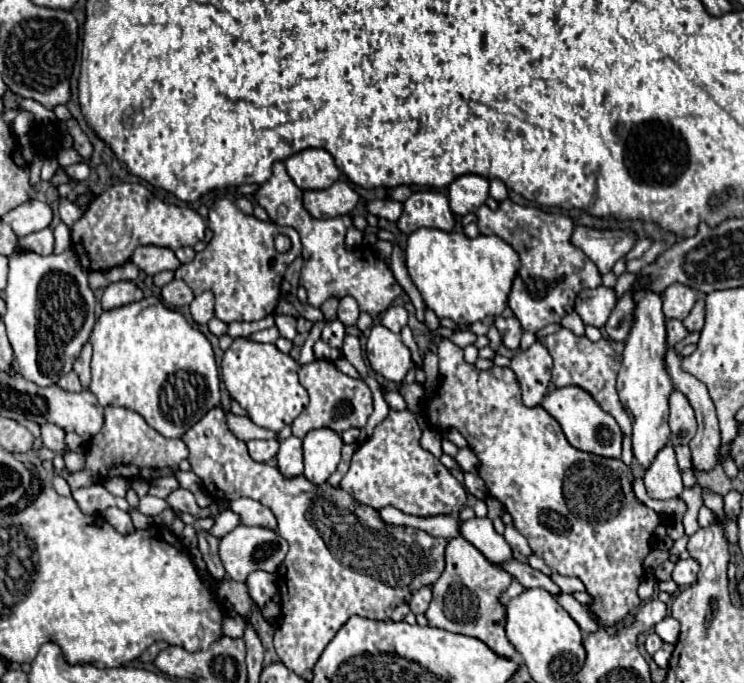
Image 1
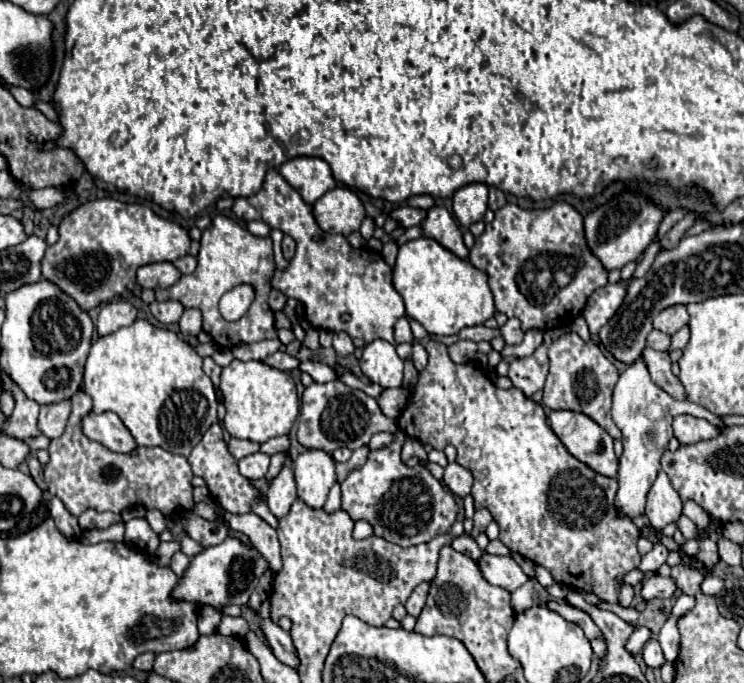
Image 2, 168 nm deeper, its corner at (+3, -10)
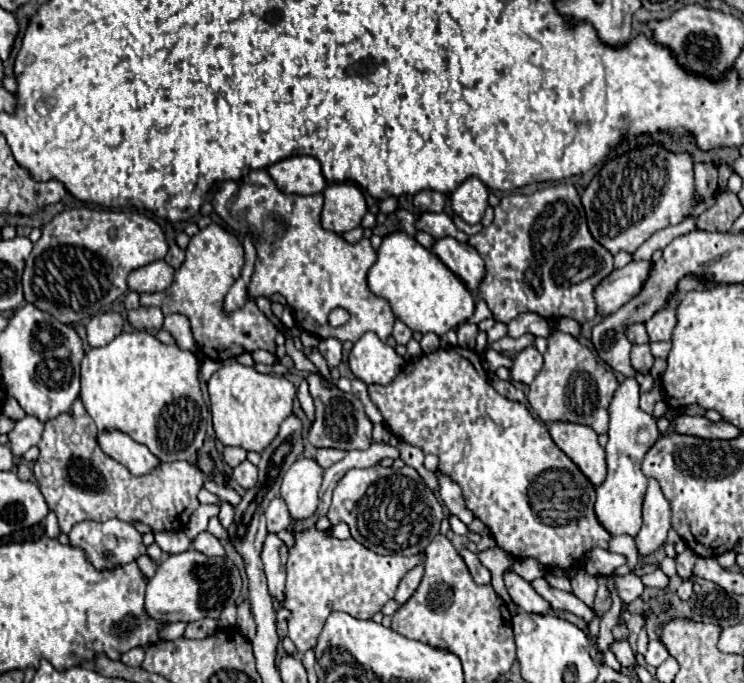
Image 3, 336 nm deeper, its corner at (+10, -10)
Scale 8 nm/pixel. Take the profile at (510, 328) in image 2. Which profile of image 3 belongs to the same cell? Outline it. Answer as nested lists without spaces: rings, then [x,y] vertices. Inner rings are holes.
[[[523,312],[517,318],[513,318],[507,326],[509,326],[509,336],[511,338],[519,338],[519,336],[523,336],[527,332],[547,338],[549,330],[551,330],[551,324],[545,318],[537,316],[535,312]]]

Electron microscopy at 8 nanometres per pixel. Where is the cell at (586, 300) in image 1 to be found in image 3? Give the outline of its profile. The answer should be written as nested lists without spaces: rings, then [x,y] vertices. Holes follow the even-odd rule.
[[[633,260],[625,268],[613,270],[597,288],[595,300],[599,314],[613,314],[623,304],[627,304],[637,292],[641,292],[641,284],[645,284],[645,276],[649,276],[649,268],[653,262]]]

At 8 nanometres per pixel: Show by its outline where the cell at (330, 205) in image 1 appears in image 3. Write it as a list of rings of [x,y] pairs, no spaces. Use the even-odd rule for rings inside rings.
[[[329,184],[325,190],[325,206],[321,214],[321,224],[325,230],[337,234],[349,232],[361,226],[367,214],[365,196],[355,184]]]

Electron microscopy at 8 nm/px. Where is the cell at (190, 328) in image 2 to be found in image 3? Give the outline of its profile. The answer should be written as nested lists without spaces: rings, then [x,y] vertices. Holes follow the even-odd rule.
[[[169,314],[169,316],[165,316],[163,330],[167,330],[175,338],[175,344],[181,350],[197,352],[197,344],[193,340],[193,334],[191,334],[191,328],[189,328],[187,316],[183,316],[183,314]]]

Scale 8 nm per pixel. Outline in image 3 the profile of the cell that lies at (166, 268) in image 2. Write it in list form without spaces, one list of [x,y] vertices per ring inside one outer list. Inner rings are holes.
[[[155,260],[147,266],[133,270],[127,278],[127,286],[133,292],[161,292],[171,286],[173,282],[173,268],[165,264],[165,260]]]

